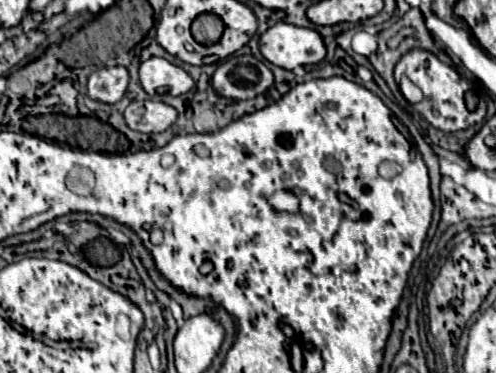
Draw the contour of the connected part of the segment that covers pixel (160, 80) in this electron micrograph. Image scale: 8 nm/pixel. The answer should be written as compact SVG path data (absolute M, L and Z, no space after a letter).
M151 57L143 61L139 67L139 79L149 95L165 91L177 97L195 87L195 81L189 77L189 73L185 73L181 67L169 63L163 57Z

